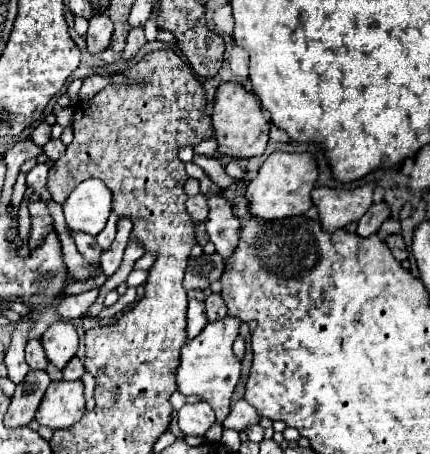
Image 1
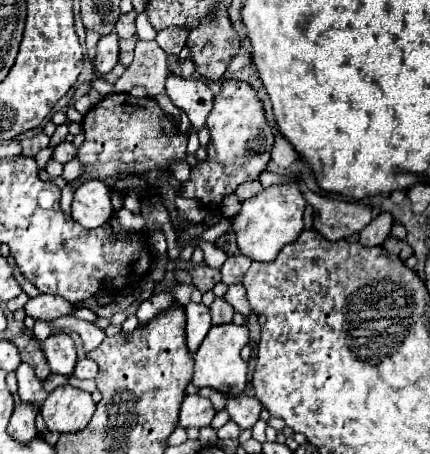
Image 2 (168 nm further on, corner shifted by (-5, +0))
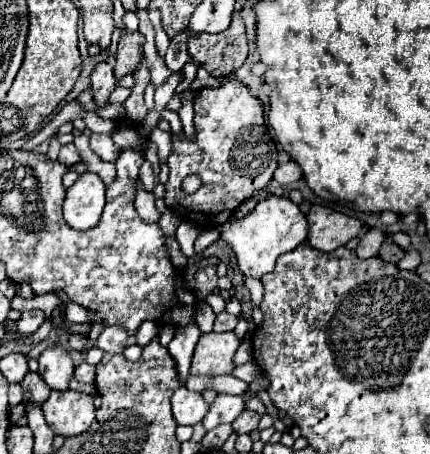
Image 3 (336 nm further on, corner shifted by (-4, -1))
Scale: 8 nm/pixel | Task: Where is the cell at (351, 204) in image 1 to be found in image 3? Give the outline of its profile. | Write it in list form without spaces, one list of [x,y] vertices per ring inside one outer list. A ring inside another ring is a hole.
[[[311,205],[307,221],[309,221],[309,237],[307,237],[309,245],[325,253],[331,253],[337,247],[345,245],[349,239],[357,237],[363,227],[363,223],[357,217],[343,215],[323,205]]]

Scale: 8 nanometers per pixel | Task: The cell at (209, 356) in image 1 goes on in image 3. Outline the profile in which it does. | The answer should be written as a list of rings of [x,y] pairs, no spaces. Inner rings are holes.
[[[205,333],[199,337],[199,343],[191,361],[191,375],[231,375],[235,371],[233,355],[239,347],[237,335],[231,333]]]

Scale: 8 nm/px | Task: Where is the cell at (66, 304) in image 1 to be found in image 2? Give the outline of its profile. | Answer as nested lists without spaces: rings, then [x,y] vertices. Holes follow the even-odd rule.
[[[38,294],[36,298],[30,298],[24,306],[26,310],[26,316],[34,318],[34,320],[44,320],[44,322],[50,322],[54,318],[60,318],[60,316],[66,316],[74,310],[74,306],[60,298],[60,296],[54,296],[54,294]]]

